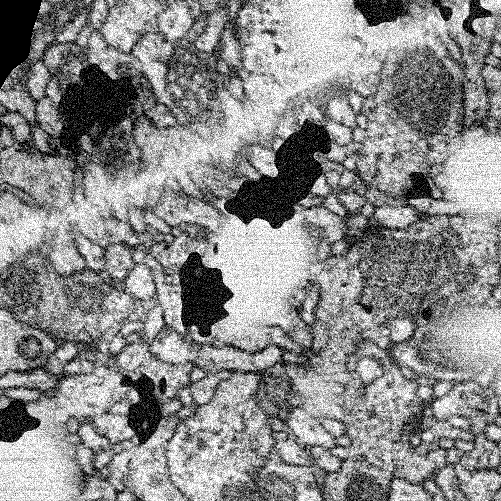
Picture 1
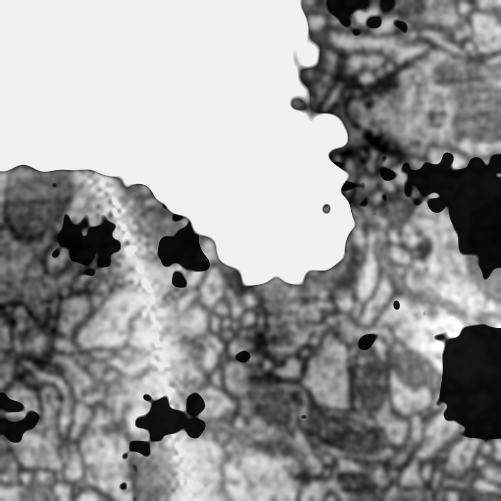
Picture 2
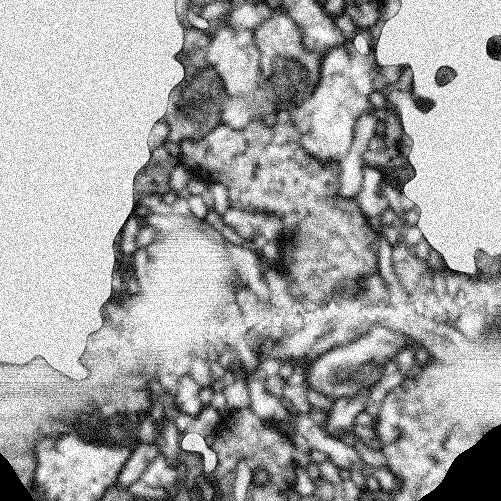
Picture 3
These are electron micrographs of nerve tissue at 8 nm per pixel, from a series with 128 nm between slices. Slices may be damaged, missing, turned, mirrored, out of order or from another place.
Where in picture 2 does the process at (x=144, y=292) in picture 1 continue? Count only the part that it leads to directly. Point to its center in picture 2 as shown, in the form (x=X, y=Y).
(x=211, y=289)

